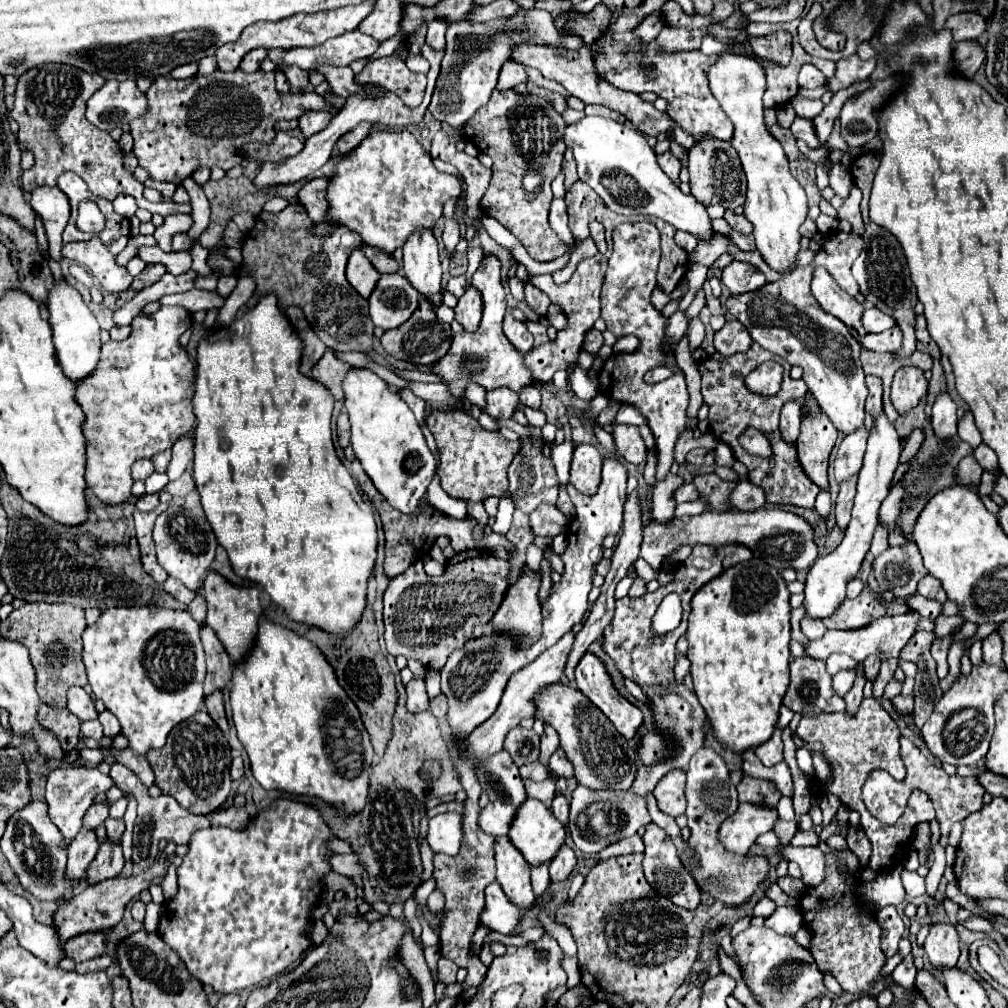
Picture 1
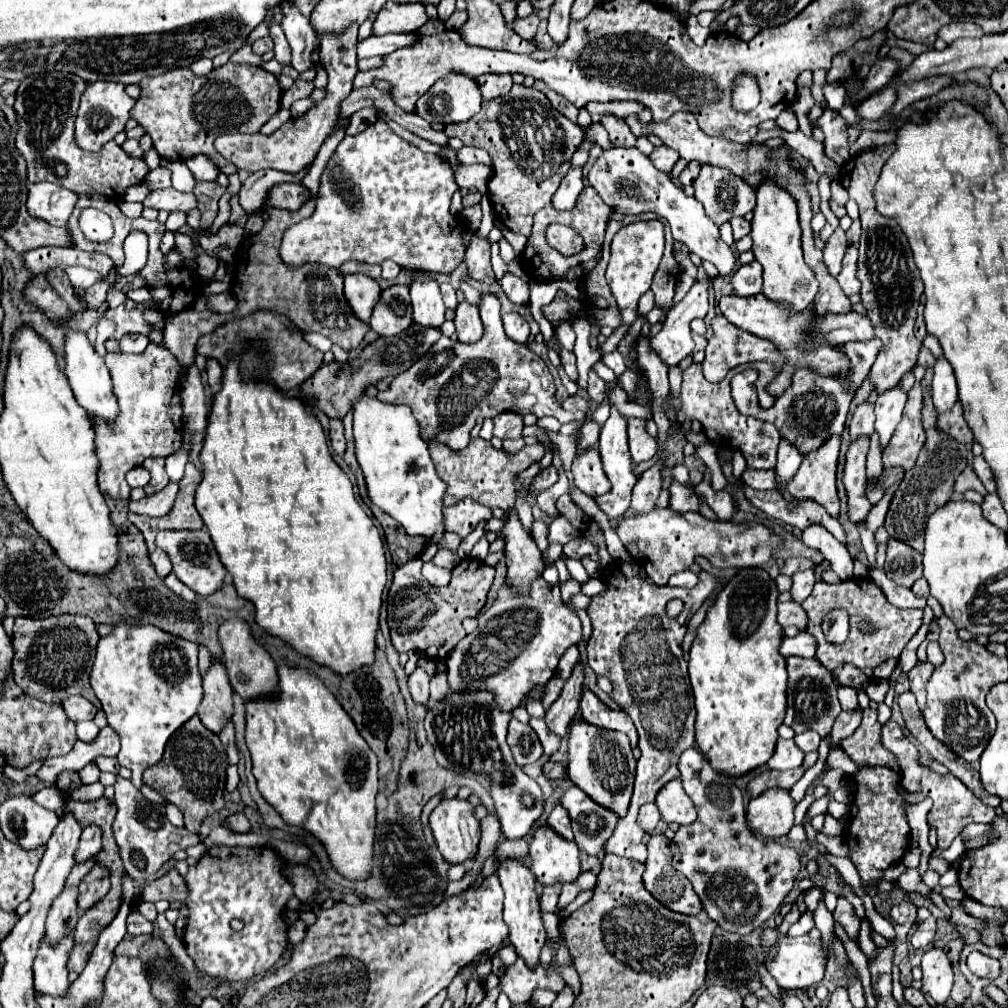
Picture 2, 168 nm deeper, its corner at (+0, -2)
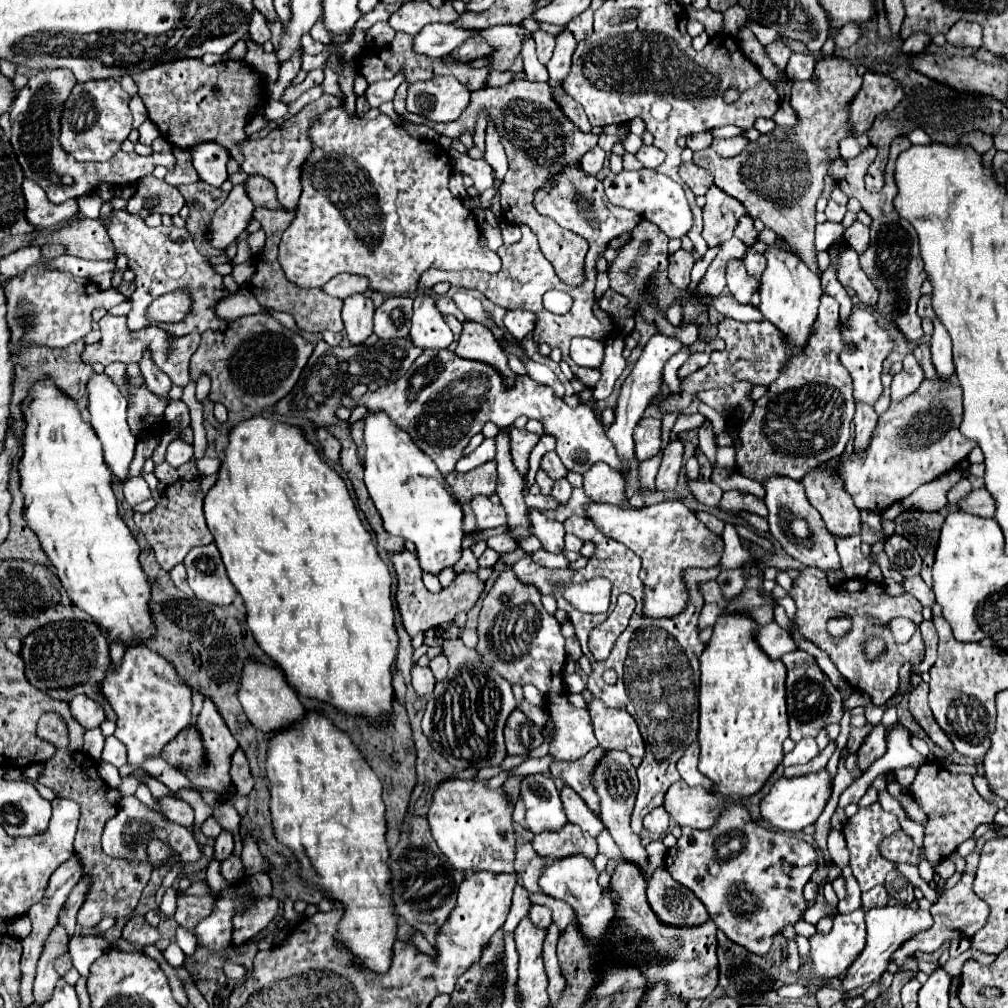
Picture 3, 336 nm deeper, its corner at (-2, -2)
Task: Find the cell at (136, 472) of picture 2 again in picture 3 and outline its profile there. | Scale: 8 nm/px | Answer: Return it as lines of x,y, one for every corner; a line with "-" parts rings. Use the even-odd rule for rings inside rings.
135,476
131,478
125,486
123,486
123,494
125,494
125,500
131,504
131,506
137,506
145,500
151,498
151,490
147,486
147,482
141,478
141,476

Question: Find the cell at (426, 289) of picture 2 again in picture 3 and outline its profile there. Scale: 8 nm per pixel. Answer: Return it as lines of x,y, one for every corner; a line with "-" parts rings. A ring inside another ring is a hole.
419,294
415,298
409,338
413,346
419,346
423,350
443,350
453,342
453,332
435,308
433,298
427,294

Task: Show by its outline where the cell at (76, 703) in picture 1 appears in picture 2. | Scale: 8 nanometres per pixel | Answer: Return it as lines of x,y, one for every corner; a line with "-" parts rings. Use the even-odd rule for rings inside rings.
73,696
73,698
67,698
63,702
63,708
67,712
67,716
75,722
81,722
81,720
93,720
93,716
97,714
97,708
85,700
85,698
79,698
79,696

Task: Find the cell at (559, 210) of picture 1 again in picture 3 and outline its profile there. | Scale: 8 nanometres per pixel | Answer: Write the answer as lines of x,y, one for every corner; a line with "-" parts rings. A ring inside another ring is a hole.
595,146
593,150
589,150
585,156
583,156
583,162
581,162
581,168
585,174
597,174
601,168
603,168
603,162
605,162
605,150
601,146

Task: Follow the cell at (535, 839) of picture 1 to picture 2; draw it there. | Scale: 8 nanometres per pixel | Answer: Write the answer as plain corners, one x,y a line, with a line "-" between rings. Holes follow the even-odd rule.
547,824
535,828
533,838
529,840
529,858
529,868
543,886
573,882
581,872
577,844
553,834

